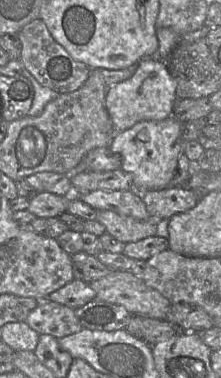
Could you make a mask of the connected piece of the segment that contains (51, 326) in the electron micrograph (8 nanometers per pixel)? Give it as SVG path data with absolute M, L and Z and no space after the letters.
M49 300L40 301L25 322L39 335L49 334L57 339L82 330L74 309Z

